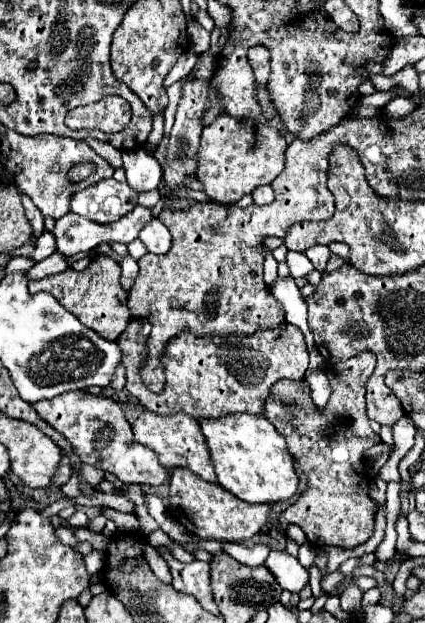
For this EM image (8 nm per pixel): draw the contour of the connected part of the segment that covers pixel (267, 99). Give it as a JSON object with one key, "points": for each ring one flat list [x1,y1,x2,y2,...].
{"points":[[255,45,247,53,249,65,255,73,255,85,257,85,257,103,263,109,261,119,251,117,231,117,227,113,221,113,213,123,206,126,201,135,198,153,197,179,203,183,205,193,219,203,237,203,243,195,253,193,259,185,271,185,273,179,283,171,285,167,285,149,287,143,283,135,269,125,269,121,275,117,275,105,271,101,271,95,267,93,267,75,269,75,269,49,263,45]]}

